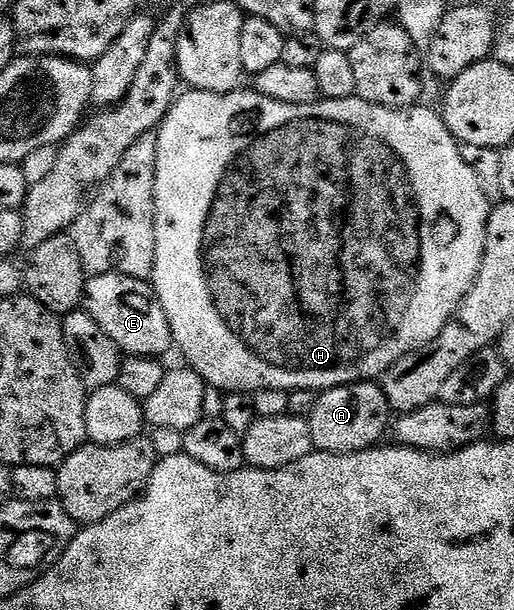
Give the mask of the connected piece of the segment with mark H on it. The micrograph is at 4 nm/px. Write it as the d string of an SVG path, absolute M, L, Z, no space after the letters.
M187 90L172 103L167 111L167 117L157 129L155 145L157 146L157 158L155 159L155 261L151 271L150 285L155 293L165 318L171 327L171 338L174 347L179 347L179 352L184 356L186 363L201 379L210 387L222 389L224 393L242 392L254 394L263 388L281 390L285 393L311 392L338 388L341 384L357 384L371 382L382 377L398 360L418 353L424 346L430 346L441 334L441 330L453 319L459 304L467 296L475 275L479 273L479 267L483 261L483 247L487 237L487 217L489 215L489 203L483 188L479 185L479 176L467 165L467 160L462 156L460 145L457 143L451 131L445 126L442 115L431 108L424 106L412 106L409 108L387 108L380 104L365 102L355 95L345 99L321 98L313 103L290 104L289 102L277 102L273 98L265 98L260 92L254 90L236 90L233 92L197 92Z

